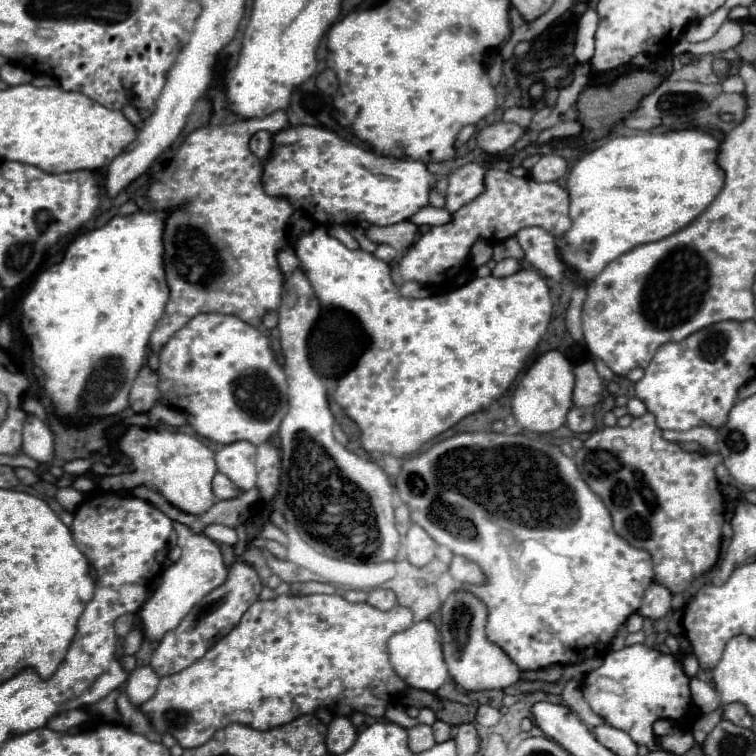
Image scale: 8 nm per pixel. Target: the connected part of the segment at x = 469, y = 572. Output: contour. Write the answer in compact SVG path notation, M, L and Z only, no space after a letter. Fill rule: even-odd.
M454 556L450 562L448 572L452 574L454 580L460 584L472 584L472 582L484 582L484 574L480 574L480 568L466 560L464 556Z

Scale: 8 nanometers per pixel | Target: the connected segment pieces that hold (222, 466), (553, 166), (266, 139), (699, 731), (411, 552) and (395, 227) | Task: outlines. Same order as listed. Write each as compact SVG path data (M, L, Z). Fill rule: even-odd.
M234 442L216 452L218 472L226 474L238 488L256 486L256 446L250 442Z
M546 154L534 164L534 168L530 170L530 176L536 182L556 182L566 174L566 168L568 166L566 166L566 160L562 156Z
M266 130L256 132L256 134L250 138L250 150L252 150L252 154L256 154L260 160L268 158L268 154L270 154L270 150L272 150L272 134L266 132Z
M718 708L718 710L714 710L712 714L704 714L704 716L700 716L700 718L694 722L694 726L692 726L692 736L694 736L694 740L696 740L698 746L704 746L706 736L714 730L714 726L716 726L720 720L722 720L722 718L720 718L720 708Z
M410 526L406 534L406 558L414 566L426 566L434 558L436 542L420 526Z
M404 220L404 222L392 224L392 226L370 226L366 230L366 236L376 244L388 244L388 246L404 252L414 242L416 232L418 232L418 226L412 224L410 220Z

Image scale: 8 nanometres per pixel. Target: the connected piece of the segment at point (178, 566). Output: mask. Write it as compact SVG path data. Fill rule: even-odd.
M174 522L174 530L178 534L178 546L182 548L182 556L168 570L164 570L160 586L138 612L138 628L142 630L146 640L162 640L162 636L174 630L192 610L192 606L198 604L200 598L204 598L204 594L220 586L226 578L226 564L222 560L222 554L208 536L194 534L190 528L178 522Z

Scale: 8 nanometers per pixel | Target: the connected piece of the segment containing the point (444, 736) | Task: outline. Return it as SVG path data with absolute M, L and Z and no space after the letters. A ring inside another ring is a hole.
M436 720L436 722L432 724L432 730L434 730L436 742L446 742L446 740L450 740L450 730L452 730L452 728L450 728L446 722Z

